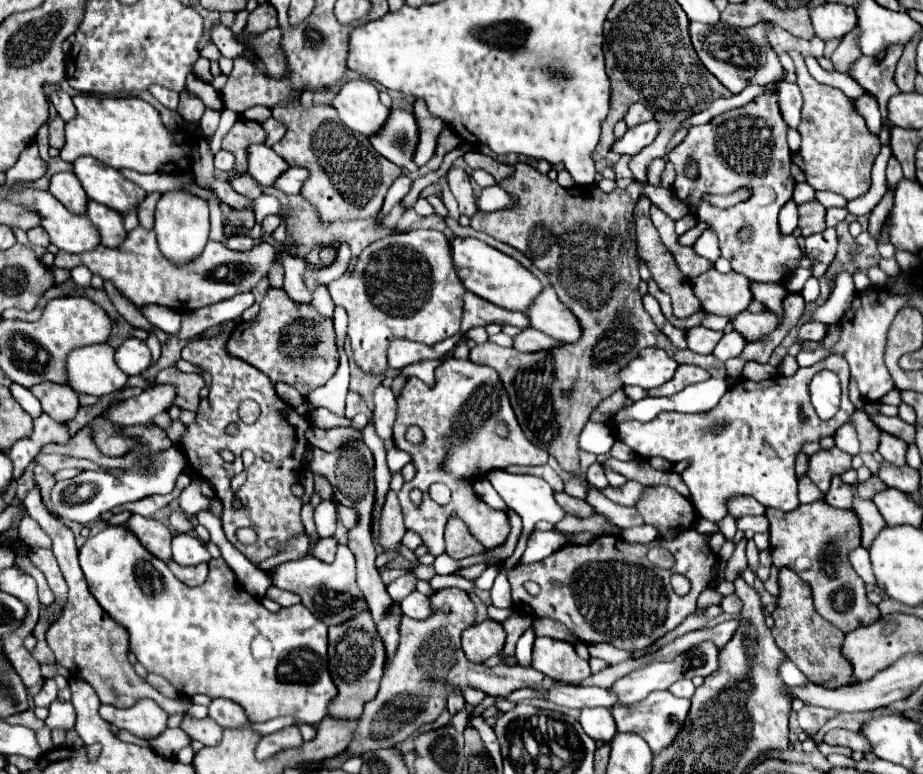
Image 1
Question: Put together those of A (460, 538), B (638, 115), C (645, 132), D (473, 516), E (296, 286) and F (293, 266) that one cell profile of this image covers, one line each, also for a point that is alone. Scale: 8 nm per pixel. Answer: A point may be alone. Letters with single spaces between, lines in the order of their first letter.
A
B
C
D
E F

